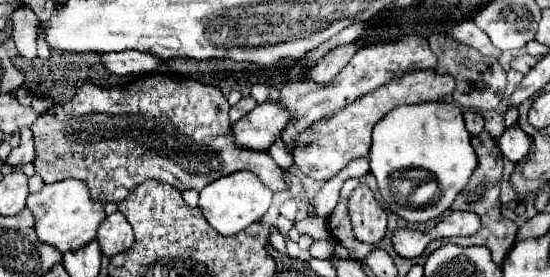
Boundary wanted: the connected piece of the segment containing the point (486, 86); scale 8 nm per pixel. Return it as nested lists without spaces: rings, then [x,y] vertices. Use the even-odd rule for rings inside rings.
[[[430,34],[428,42],[430,42],[434,56],[438,58],[436,72],[456,76],[458,86],[452,96],[460,106],[472,108],[472,110],[494,110],[500,104],[504,90],[506,90],[506,72],[502,70],[496,58],[484,56],[482,52],[472,50],[470,46],[462,46],[454,38],[442,36],[442,34]]]

